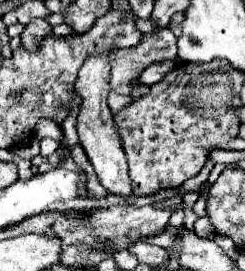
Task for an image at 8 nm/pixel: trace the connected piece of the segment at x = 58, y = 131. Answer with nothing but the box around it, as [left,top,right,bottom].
[35,119,63,141]

